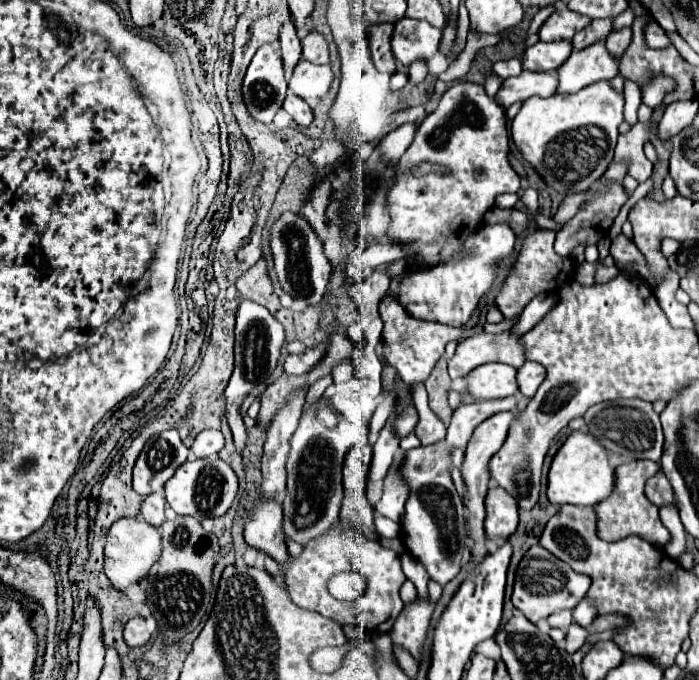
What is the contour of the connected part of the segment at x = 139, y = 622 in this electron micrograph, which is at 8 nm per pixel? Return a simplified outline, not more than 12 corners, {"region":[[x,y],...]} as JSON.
{"region":[[131,618],[123,636],[129,646],[149,642],[145,618]]}

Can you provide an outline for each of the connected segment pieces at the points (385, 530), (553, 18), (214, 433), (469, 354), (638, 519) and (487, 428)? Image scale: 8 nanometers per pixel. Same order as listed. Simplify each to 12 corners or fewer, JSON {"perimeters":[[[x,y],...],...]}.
{"perimeters":[[[376,513],[379,538],[399,536],[397,522]],[[569,8],[555,10],[539,30],[545,42],[571,40],[591,24]],[[203,430],[193,444],[197,458],[209,458],[225,446],[221,430]],[[479,332],[459,342],[451,378],[487,362],[519,368],[519,338]],[[657,462],[615,468],[613,492],[593,506],[603,540],[667,544],[669,530],[645,496]],[[513,412],[481,422],[465,448],[461,476],[471,562],[487,556],[489,458],[505,442]]]}

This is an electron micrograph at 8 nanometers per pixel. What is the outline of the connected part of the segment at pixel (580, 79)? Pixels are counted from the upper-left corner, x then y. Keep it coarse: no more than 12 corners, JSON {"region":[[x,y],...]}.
{"region":[[601,40],[557,68],[555,94],[579,92],[619,74]]}

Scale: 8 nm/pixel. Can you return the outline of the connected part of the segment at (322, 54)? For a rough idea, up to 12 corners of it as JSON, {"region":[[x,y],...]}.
{"region":[[317,30],[303,40],[303,58],[329,64],[329,48]]}

